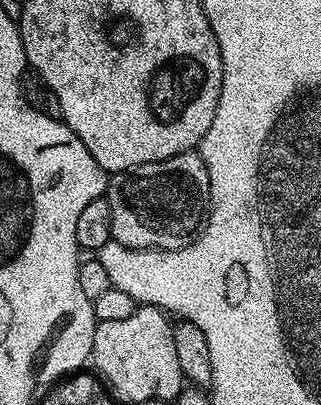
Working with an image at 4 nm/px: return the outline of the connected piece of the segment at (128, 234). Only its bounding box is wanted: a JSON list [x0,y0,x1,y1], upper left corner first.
[106,150,209,251]

